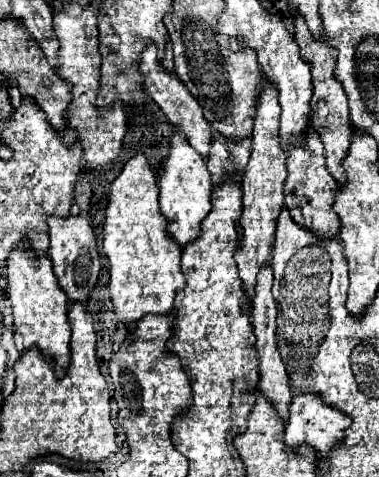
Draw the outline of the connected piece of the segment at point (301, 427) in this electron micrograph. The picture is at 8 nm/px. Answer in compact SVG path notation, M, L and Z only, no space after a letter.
M300 394L300 396L294 396L290 404L290 420L284 430L284 444L294 450L300 446L310 446L320 458L328 458L332 448L336 448L342 442L344 430L348 426L350 426L348 416L344 416L340 410L334 410L332 406L326 406L320 396Z

